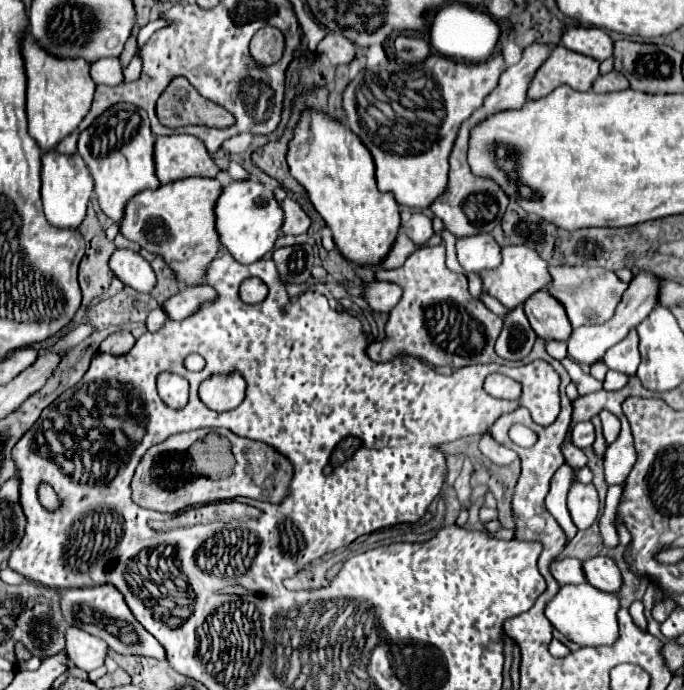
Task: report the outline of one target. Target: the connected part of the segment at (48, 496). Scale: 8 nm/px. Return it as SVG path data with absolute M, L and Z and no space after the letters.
M42 482L42 484L38 486L38 500L40 500L40 504L42 504L46 510L56 510L56 508L60 508L60 498L58 498L58 494L56 494L54 488L52 488L50 484L46 484L46 482Z

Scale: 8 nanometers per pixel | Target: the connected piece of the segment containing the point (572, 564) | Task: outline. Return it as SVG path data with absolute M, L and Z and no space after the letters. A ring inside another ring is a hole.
M578 558L556 560L556 562L552 562L550 572L560 584L582 584L582 582L586 582L586 576L582 570L582 560L578 560Z

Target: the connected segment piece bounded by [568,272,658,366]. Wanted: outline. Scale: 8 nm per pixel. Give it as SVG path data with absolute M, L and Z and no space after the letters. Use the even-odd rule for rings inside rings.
M638 272L632 278L628 290L624 292L624 298L612 320L608 320L606 324L600 324L600 326L580 326L572 332L572 336L568 340L568 356L572 360L576 360L578 364L588 364L588 366L594 364L596 360L600 360L608 348L612 348L614 344L624 340L632 328L636 328L644 318L648 318L648 314L656 308L656 296L658 296L656 276L650 272Z

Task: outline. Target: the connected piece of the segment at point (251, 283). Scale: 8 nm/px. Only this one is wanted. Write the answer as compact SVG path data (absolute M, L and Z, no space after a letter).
M248 278L240 286L240 298L246 304L258 304L258 302L262 302L266 298L266 294L268 294L266 284L260 278Z

